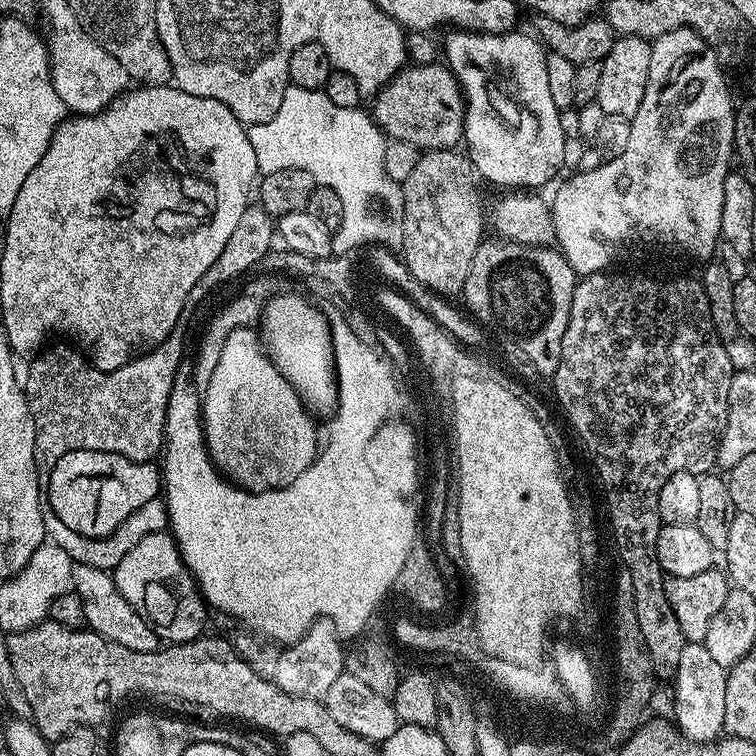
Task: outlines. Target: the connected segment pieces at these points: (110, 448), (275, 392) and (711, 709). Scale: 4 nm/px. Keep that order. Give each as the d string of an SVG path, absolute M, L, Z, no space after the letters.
M183 323L176 324L164 341L137 355L113 372L93 368L75 347L41 351L31 361L33 364L28 368L28 377L23 377L22 387L24 395L28 398L28 413L34 418L37 476L48 477L58 458L74 450L113 452L143 464L155 461L161 455L164 446L166 402L170 402L170 386L174 386L176 373L182 368L180 359L184 356L184 327Z
M249 327L228 335L201 403L205 444L217 471L247 492L285 488L317 459L312 421L295 388L266 355L259 333Z
M685 643L678 657L676 672L670 681L674 723L688 740L695 744L711 744L724 732L726 718L727 671L714 662L710 650L703 644Z

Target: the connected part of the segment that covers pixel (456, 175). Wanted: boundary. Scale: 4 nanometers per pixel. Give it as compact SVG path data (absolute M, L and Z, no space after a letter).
M440 148L436 152L425 151L402 184L406 222L400 243L402 259L410 274L438 296L455 298L454 296L459 297L463 293L464 283L470 274L470 262L474 262L474 254L478 254L478 246L485 239L486 216L484 220L479 186L481 187L471 160L463 151L451 148Z

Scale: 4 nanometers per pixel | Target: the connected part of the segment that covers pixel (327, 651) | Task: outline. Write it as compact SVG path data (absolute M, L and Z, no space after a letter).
M319 616L298 639L279 649L278 667L274 669L272 680L286 694L294 694L302 698L323 700L326 690L346 671L344 657L345 645L334 622L325 616Z

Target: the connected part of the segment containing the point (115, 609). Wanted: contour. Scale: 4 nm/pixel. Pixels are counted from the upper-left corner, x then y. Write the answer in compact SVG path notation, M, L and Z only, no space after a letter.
M77 563L72 569L72 587L78 598L82 598L85 625L110 642L118 642L118 646L126 646L126 650L139 652L155 652L161 647L160 637L154 634L152 627L122 598L116 585L115 575L111 571L96 569L94 566Z

